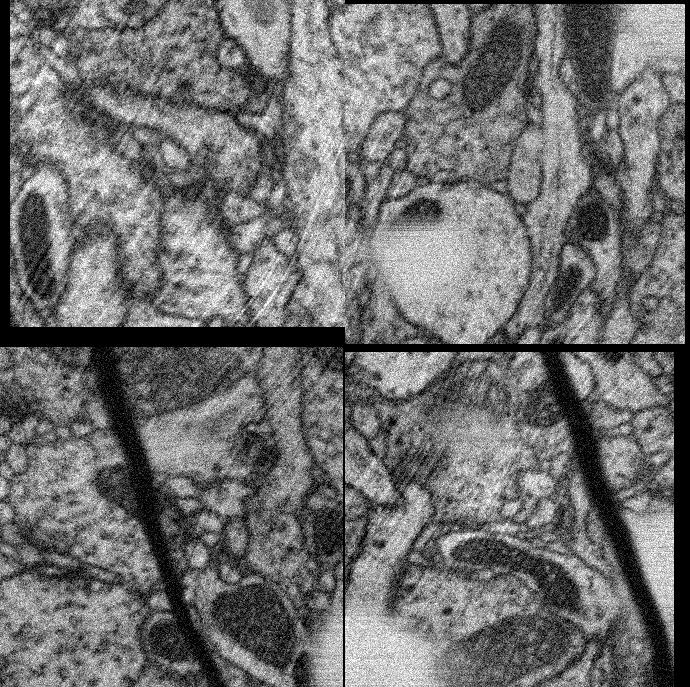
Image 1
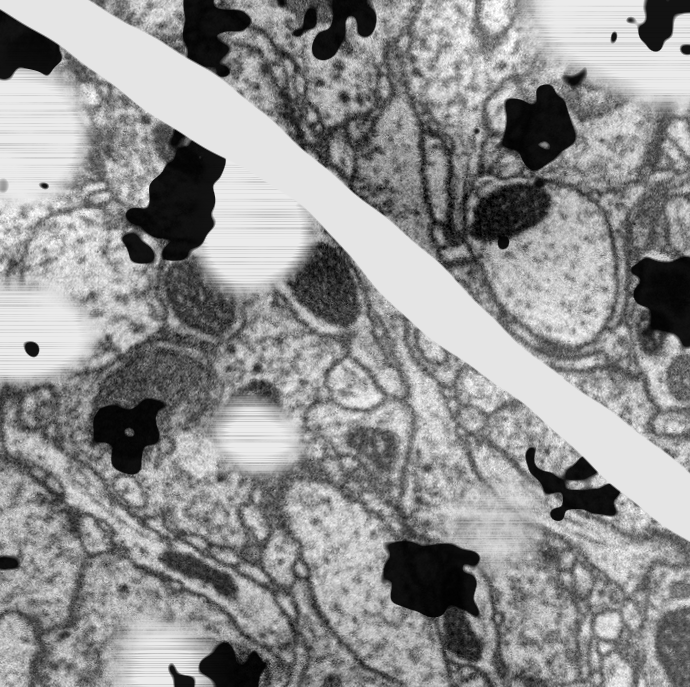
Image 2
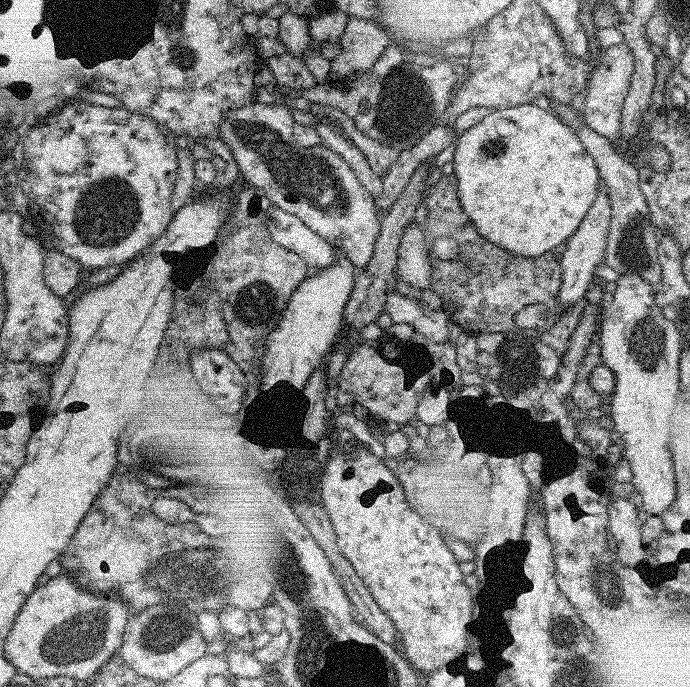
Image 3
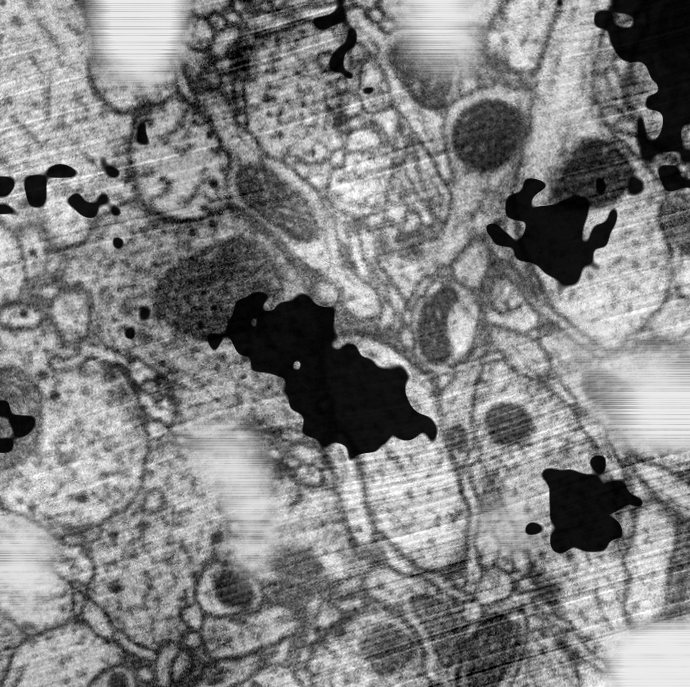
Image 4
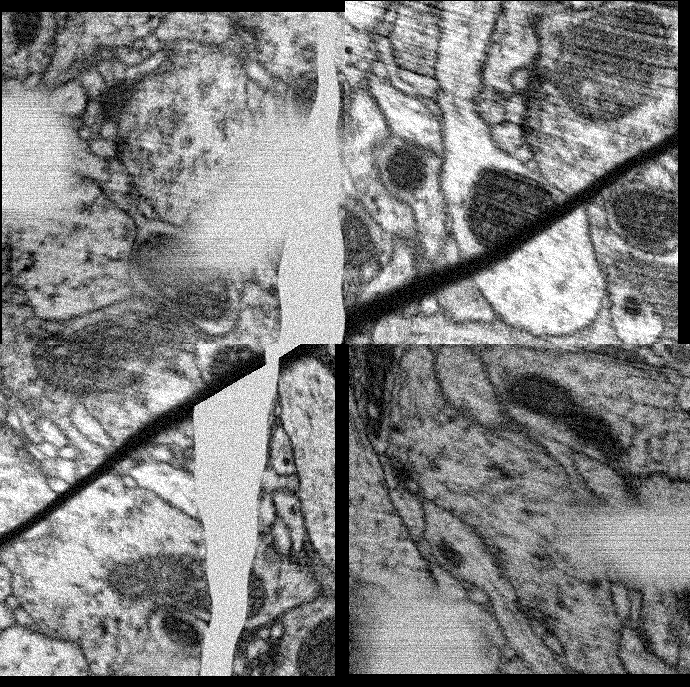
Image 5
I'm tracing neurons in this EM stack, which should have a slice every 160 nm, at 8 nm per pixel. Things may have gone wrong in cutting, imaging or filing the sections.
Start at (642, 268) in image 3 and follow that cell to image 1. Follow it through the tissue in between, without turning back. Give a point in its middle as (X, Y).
(576, 275)

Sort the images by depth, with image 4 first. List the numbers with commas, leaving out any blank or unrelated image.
4, 5, 2, 1, 3

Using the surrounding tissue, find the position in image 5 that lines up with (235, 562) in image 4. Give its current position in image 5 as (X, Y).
(163, 586)

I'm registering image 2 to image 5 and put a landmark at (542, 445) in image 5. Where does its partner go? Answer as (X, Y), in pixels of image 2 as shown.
(538, 510)

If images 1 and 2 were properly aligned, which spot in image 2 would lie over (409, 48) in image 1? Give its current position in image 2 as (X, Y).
(517, 44)

